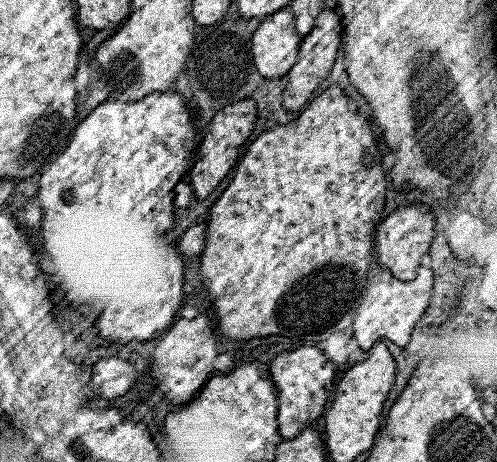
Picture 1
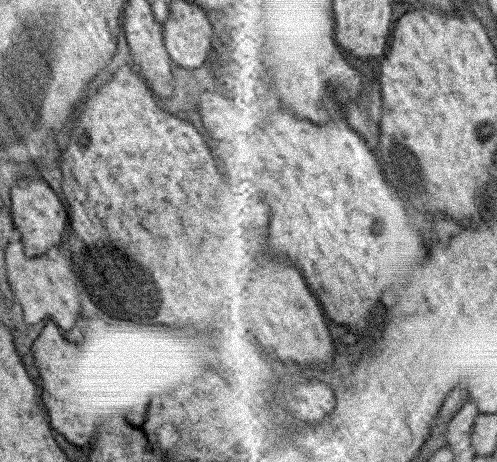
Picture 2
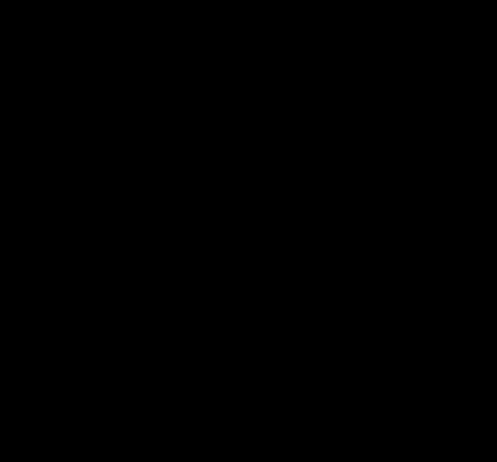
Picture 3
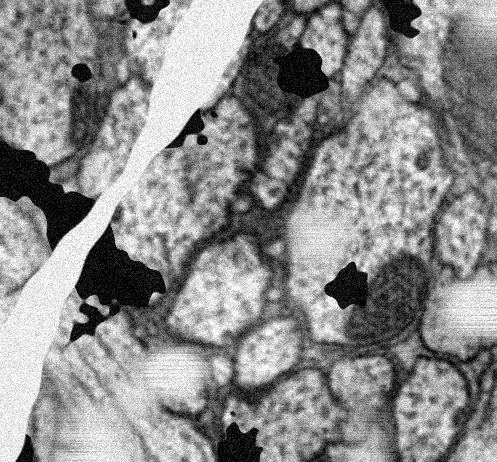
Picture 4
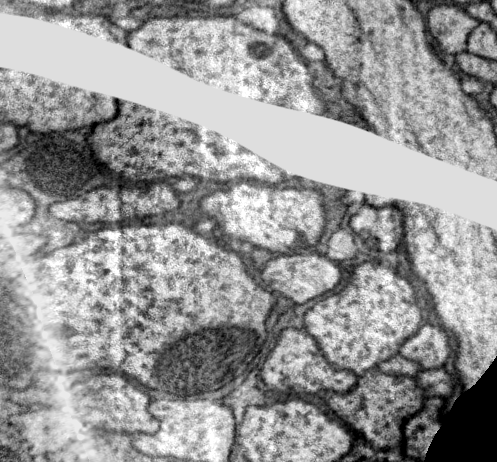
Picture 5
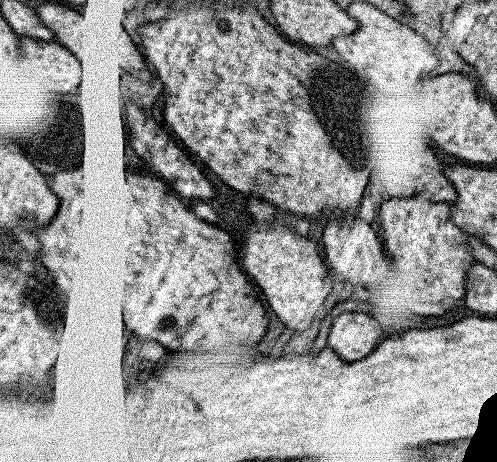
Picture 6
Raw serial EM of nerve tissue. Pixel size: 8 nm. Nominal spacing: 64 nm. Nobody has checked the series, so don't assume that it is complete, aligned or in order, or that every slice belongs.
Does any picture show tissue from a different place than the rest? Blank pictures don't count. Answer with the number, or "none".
none

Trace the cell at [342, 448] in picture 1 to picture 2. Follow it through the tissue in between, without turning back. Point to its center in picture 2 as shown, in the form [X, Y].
[73, 407]

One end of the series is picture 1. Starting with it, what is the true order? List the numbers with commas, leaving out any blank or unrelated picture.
1, 2, 6, 4, 5

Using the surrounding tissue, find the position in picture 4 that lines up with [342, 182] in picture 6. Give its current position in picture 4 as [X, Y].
[329, 318]

